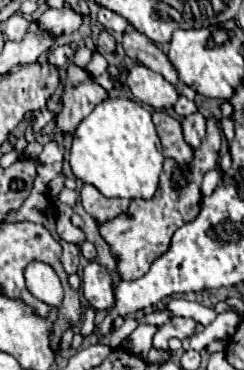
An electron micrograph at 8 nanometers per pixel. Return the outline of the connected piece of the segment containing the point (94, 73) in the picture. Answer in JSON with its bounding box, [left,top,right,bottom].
[87,53,107,77]

